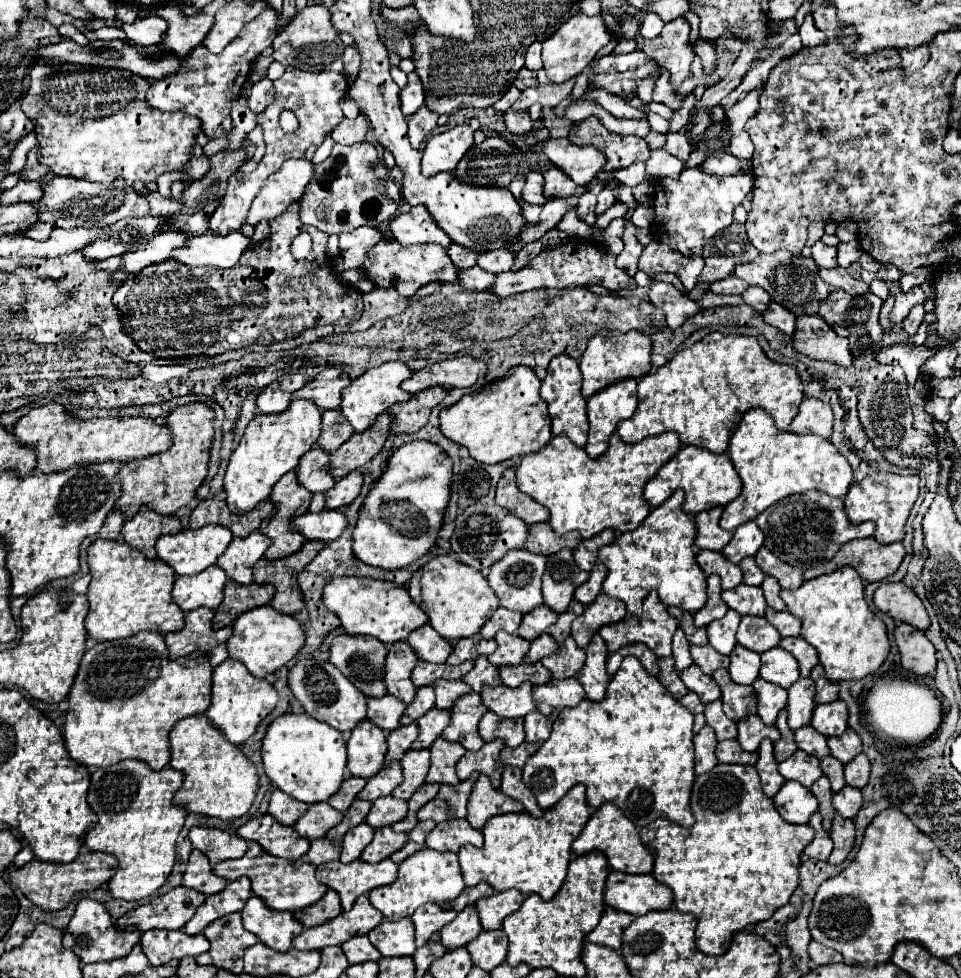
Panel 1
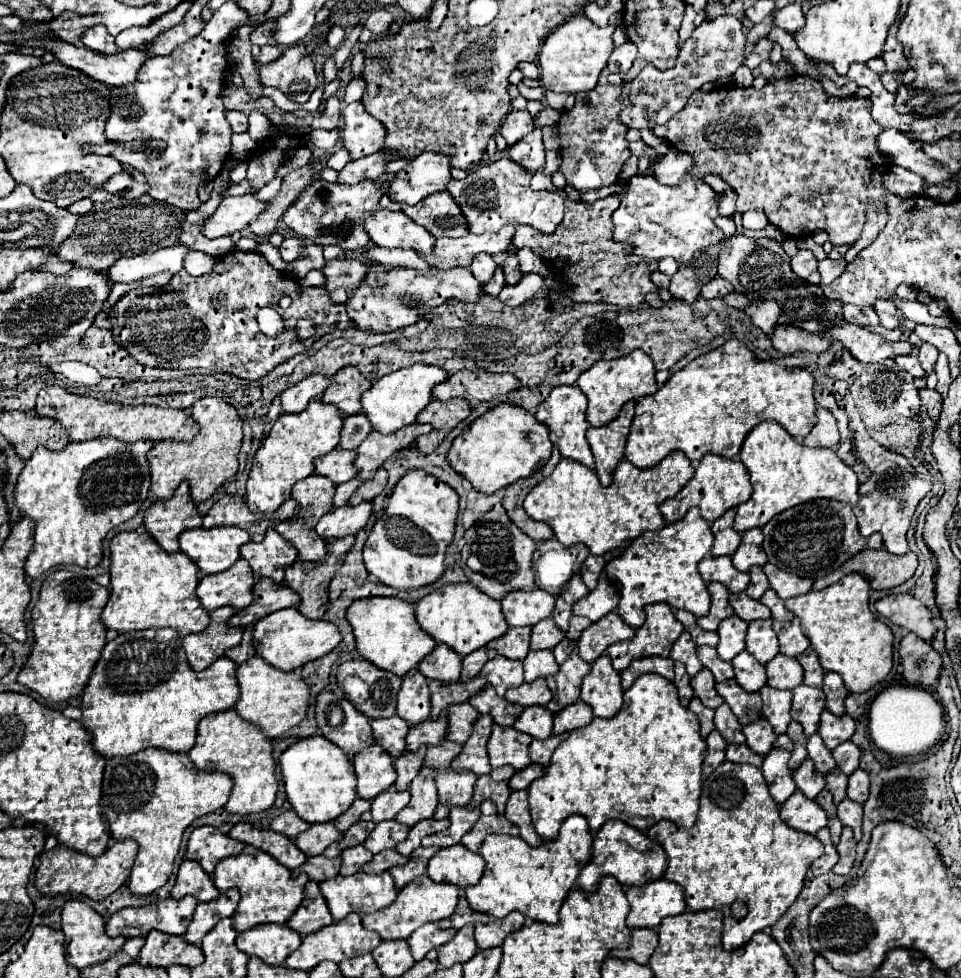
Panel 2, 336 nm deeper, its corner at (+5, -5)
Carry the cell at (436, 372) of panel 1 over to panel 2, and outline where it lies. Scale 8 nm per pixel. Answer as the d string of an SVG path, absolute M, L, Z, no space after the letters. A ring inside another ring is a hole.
M462 369L450 375L448 381L436 385L432 395L440 401L448 401L454 397L462 397L466 401L492 401L514 389L520 389L520 381L510 373L496 375L486 373L482 369L476 371Z

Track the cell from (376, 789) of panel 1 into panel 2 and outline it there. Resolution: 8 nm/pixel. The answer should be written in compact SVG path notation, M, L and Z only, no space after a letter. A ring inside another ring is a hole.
M386 791L382 795L378 795L372 801L372 809L368 813L362 815L364 821L372 821L372 823L380 823L386 819L394 819L396 813L400 813L400 809L404 809L410 801L410 793L408 791Z

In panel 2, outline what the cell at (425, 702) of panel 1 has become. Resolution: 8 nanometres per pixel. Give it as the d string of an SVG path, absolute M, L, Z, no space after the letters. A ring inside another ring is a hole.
M442 713L438 721L424 721L420 725L410 727L408 737L406 737L406 749L408 751L416 751L422 745L440 745L440 741L446 737L446 729L448 729L448 719Z

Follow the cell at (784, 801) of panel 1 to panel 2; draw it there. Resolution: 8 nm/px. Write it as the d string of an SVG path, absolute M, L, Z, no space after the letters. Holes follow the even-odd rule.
M796 791L780 807L780 817L788 827L810 835L816 835L816 831L828 825L828 815L824 813L824 809L816 801L804 797L804 793L800 791Z

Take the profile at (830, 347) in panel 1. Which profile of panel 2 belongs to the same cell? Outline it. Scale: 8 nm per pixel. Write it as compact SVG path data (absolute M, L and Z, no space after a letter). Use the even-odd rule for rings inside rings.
M776 325L772 335L772 345L780 353L796 353L796 351L812 351L822 353L830 347L830 341L818 333L808 333L792 325Z

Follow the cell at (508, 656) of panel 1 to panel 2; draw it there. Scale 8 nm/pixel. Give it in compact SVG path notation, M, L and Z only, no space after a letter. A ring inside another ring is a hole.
M496 655L494 659L490 659L480 675L496 689L498 697L504 697L504 693L512 687L520 687L524 683L524 671L522 671L522 663L520 661L512 661L512 659L504 659L500 655Z

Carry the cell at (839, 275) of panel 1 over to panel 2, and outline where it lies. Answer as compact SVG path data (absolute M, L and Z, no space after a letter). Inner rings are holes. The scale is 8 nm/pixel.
M880 299L880 301L876 301L874 309L880 315L880 325L884 325L886 329L898 329L900 327L900 317L898 317L896 303Z

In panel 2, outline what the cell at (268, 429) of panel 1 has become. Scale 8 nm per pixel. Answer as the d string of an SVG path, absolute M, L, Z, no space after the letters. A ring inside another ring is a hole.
M312 399L310 405L296 415L280 415L270 435L254 455L246 485L246 503L252 513L274 513L286 499L290 499L296 481L314 473L314 459L330 453L340 443L342 413L336 405L326 405L320 399Z

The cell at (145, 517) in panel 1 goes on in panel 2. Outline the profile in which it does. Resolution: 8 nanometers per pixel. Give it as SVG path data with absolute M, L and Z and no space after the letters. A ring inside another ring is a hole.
M184 481L170 499L156 501L146 511L144 527L168 553L178 551L178 537L182 531L202 527L202 515L190 497L188 481Z

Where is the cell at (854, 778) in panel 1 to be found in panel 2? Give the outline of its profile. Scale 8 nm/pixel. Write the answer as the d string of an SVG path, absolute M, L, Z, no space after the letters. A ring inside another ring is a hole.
M862 769L854 771L848 781L848 799L856 801L856 803L864 803L868 799L868 793L870 793L870 779L868 779L866 771L862 771Z

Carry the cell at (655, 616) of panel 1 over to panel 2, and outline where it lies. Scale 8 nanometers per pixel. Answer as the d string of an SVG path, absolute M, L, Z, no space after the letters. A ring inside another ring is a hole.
M666 603L646 605L646 623L636 631L634 639L620 641L608 647L614 669L624 671L634 659L642 657L668 657L674 641L680 637L684 627L674 617L672 607Z

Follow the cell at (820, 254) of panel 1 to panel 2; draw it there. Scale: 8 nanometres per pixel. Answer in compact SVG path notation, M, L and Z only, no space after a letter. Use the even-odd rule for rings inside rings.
M800 249L800 251L790 259L790 267L792 267L792 271L794 271L798 277L802 277L804 281L814 283L814 285L820 283L820 273L818 273L818 269L816 269L816 257L814 257L812 251Z

